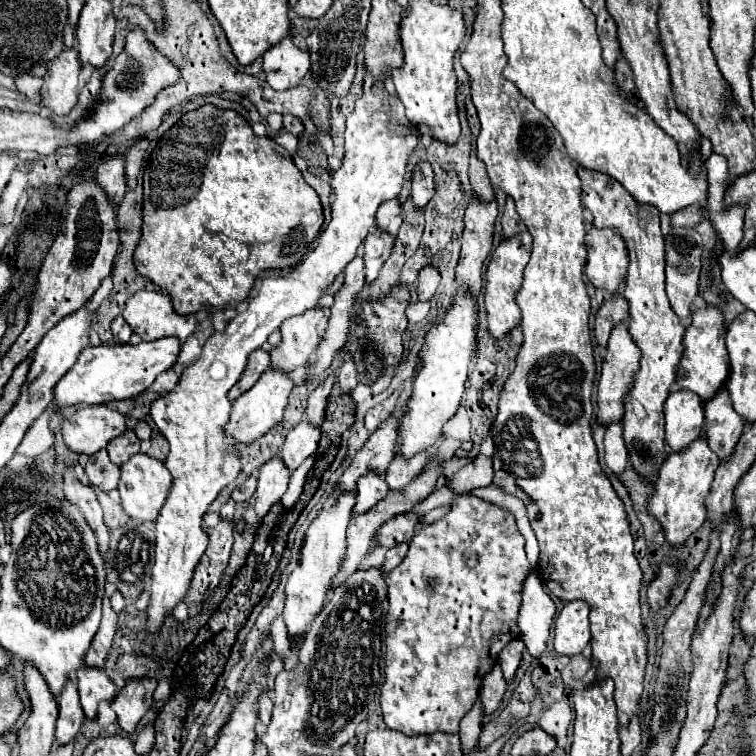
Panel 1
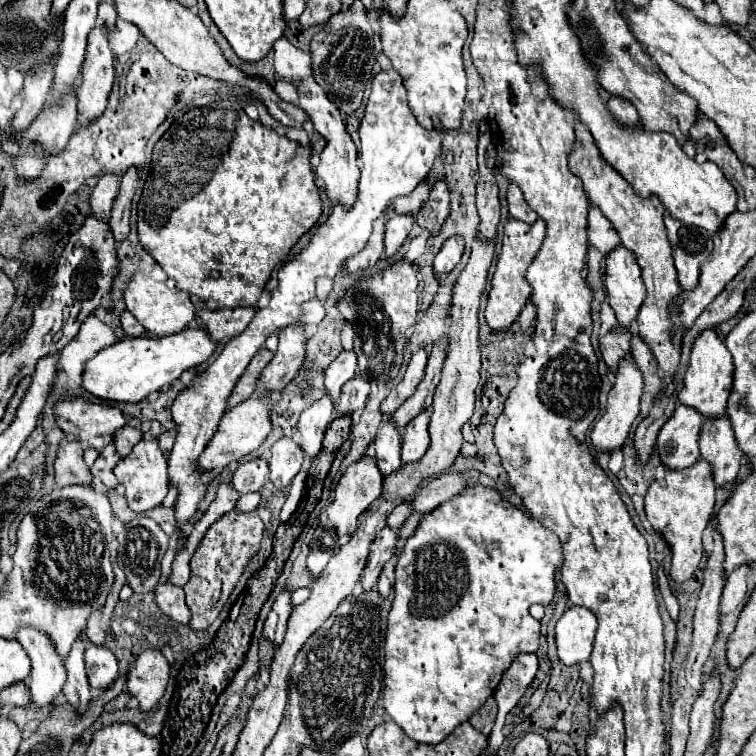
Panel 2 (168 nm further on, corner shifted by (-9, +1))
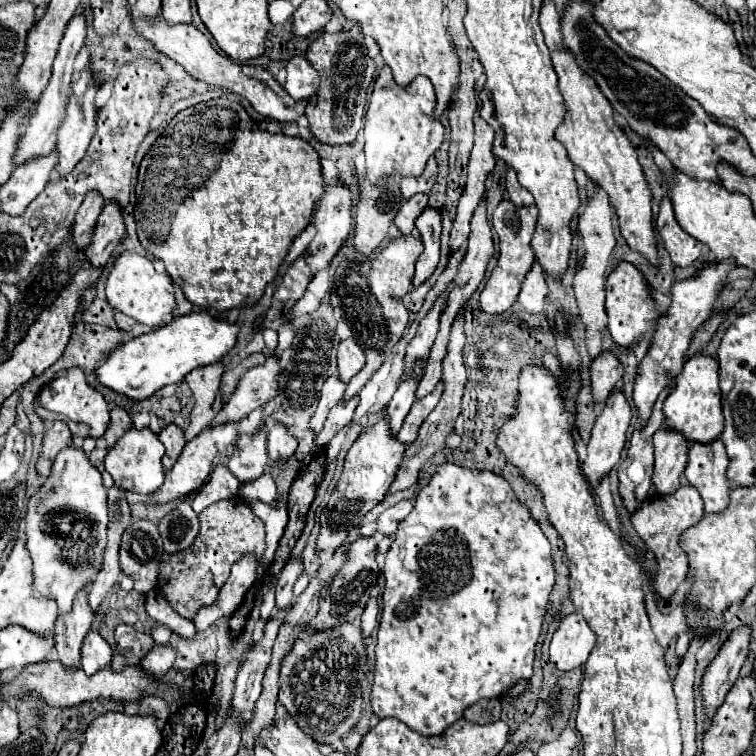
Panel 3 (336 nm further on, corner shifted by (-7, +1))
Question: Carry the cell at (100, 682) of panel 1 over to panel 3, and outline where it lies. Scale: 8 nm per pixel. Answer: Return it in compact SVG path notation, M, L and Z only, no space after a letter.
M97 632L87 634L83 648L81 648L81 668L83 668L83 672L93 676L97 670L109 668L111 660L113 660L111 646Z

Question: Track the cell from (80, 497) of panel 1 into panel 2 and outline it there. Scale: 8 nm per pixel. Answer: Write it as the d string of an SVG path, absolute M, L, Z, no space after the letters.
M61 440L55 466L55 484L71 486L71 484L91 484L93 476L83 462L83 444L79 440Z

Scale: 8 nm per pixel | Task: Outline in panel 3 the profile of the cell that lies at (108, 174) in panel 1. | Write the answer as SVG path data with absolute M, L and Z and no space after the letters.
M91 190L85 196L81 208L77 210L77 216L75 216L75 222L73 222L73 228L71 228L73 240L75 240L75 244L79 248L85 248L91 242L93 230L97 226L97 218L101 214L101 208L103 208L101 194L97 194L95 190Z

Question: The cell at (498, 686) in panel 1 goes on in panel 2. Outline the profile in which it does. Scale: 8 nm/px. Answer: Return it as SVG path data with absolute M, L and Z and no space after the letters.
M489 698L475 714L471 714L469 722L473 728L477 728L479 732L483 732L485 736L491 734L491 728L495 724L495 716L497 716L497 710L495 710L495 700Z

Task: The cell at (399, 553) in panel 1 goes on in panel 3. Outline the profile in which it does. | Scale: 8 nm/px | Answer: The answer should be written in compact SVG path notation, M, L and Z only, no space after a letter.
M371 598L365 606L365 612L361 616L361 628L363 628L363 636L371 636L377 624L377 612L379 612L379 602L377 598Z

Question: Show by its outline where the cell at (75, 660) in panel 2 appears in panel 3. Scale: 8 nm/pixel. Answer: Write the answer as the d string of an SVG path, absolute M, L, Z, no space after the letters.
M89 588L83 590L73 602L73 610L69 614L59 614L57 618L57 654L59 662L65 668L81 668L81 646L85 636L91 630L93 612L87 604Z

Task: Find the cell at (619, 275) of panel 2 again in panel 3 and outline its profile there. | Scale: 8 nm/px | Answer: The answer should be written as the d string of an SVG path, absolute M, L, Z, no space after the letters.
M619 262L615 266L615 270L607 276L605 310L607 310L607 316L609 316L607 330L609 330L611 338L619 346L629 348L641 336L651 338L653 322L657 318L657 308L655 308L655 302L653 302L653 298L649 294L649 288L647 288L645 278L641 276L641 272L631 262Z

